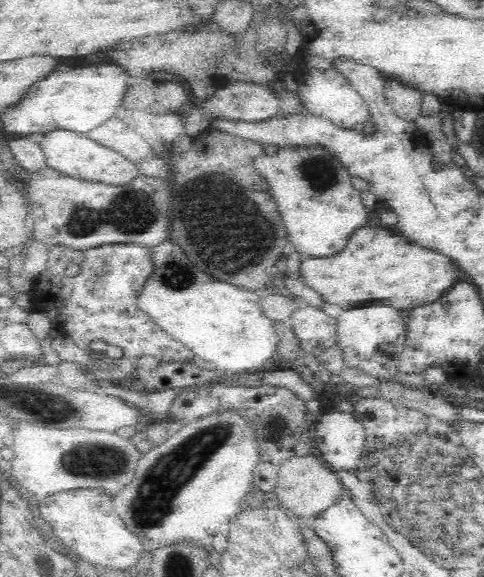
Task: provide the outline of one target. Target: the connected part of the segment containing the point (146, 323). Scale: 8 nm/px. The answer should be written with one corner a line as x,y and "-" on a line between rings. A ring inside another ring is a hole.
105,244
98,246
97,248
92,247
91,249
85,250
71,249
62,245
52,246
40,252
36,275
39,277
39,283
37,283
37,285
43,287
43,291
53,293
55,299
39,299
39,303
37,303
37,299
33,299
33,289
31,289
33,310
37,313
43,313
46,315
54,328
53,335
59,340
60,344
64,345
72,354
82,356
86,358
86,360
92,361
97,366
99,372
111,372
116,378
127,383
135,383
135,381
137,381
137,383
145,383
150,364
156,363
157,365
170,366
174,363
177,365
185,365
189,363
187,351
184,347
180,346
180,344
177,343
169,333
166,333
164,329
159,327
159,325
156,325
153,322
153,318
151,318
145,310
141,311
141,309
137,307
138,302
140,301
139,297
141,297
141,293
143,293
143,289
145,289
145,283
147,283
149,277
153,276
155,269
156,266
153,265
151,250
149,250
148,247
139,244
-
69,263
77,263
77,265
81,267
81,273
75,275
75,277
65,277
65,267
67,267

